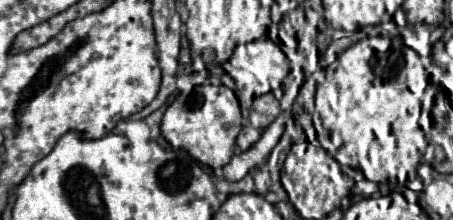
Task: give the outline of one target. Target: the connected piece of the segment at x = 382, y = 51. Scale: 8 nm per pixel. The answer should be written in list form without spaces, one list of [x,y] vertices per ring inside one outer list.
[[[366,37],[355,42],[327,68],[327,82],[317,86],[312,113],[320,145],[341,166],[354,168],[357,162],[365,178],[377,184],[389,182],[391,188],[409,180],[420,164],[420,146],[427,146],[427,142],[418,120],[422,113],[431,111],[437,94],[418,53],[404,48],[404,59],[399,50],[393,50],[391,38]]]

